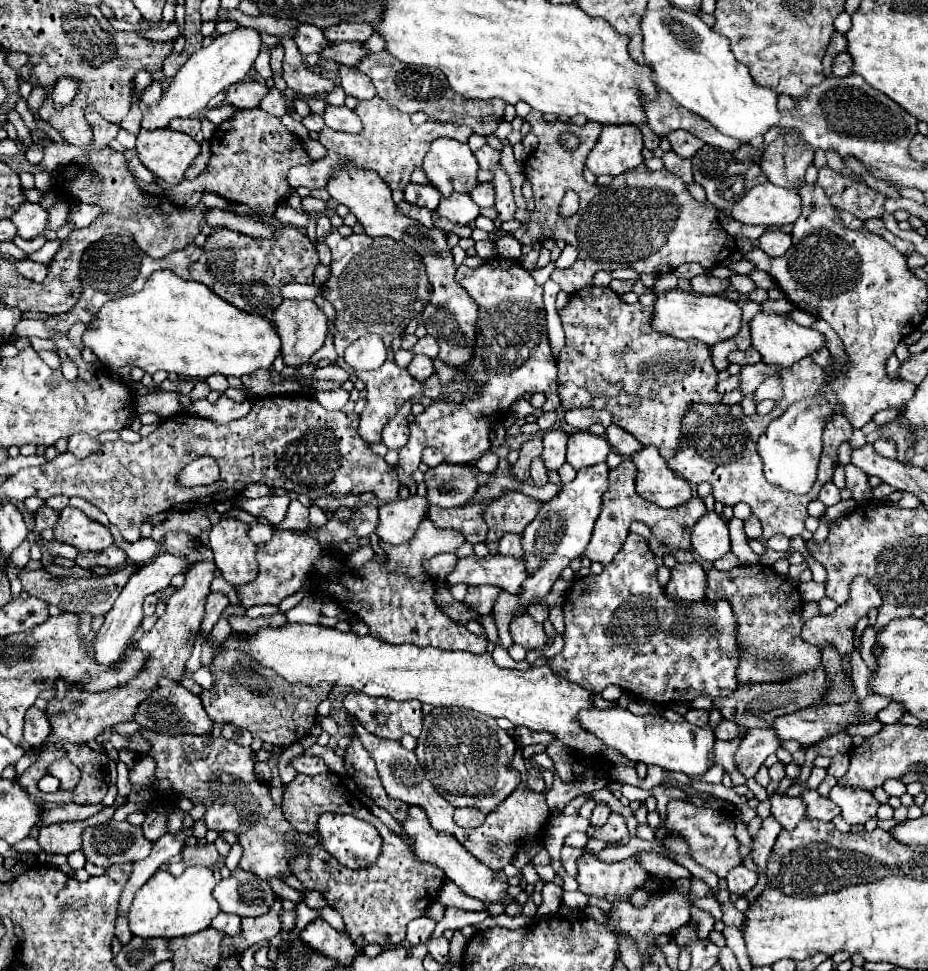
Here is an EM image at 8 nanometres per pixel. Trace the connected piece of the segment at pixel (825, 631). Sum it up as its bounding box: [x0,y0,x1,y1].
[802,575,882,677]

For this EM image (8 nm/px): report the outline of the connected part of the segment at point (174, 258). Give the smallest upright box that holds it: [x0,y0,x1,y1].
[16,235,202,339]

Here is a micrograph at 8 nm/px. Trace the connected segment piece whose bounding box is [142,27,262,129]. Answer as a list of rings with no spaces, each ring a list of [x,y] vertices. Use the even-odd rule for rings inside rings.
[[[238,27],[228,35],[218,35],[212,41],[212,45],[192,53],[190,59],[180,67],[178,75],[172,79],[170,87],[164,91],[162,101],[150,107],[150,113],[144,115],[142,129],[168,127],[170,119],[174,117],[190,117],[190,115],[198,115],[198,111],[204,111],[212,97],[216,97],[220,91],[228,89],[230,85],[244,81],[248,71],[254,67],[254,61],[260,49],[262,49],[260,31],[254,27]]]

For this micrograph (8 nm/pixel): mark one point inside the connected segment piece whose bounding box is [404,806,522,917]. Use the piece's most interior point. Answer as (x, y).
(474, 878)

